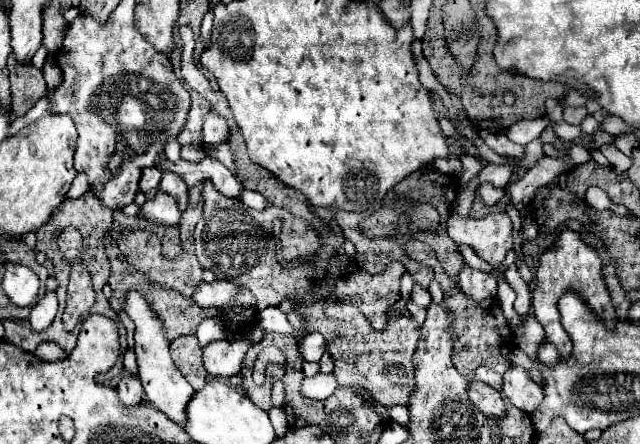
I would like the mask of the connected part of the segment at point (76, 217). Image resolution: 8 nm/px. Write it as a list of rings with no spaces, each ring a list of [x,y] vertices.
[[[87,193],[85,197],[81,199],[65,199],[65,201],[57,208],[57,213],[51,215],[49,223],[43,225],[39,231],[37,231],[37,251],[41,251],[47,259],[53,261],[55,265],[55,279],[59,281],[59,289],[57,289],[57,297],[59,297],[59,303],[65,303],[65,297],[67,297],[67,283],[69,283],[69,275],[71,275],[71,265],[69,261],[65,261],[65,255],[59,251],[59,245],[57,245],[57,237],[63,233],[65,227],[73,226],[78,231],[81,231],[81,237],[83,237],[83,253],[81,253],[81,263],[85,263],[85,269],[89,269],[89,275],[91,275],[91,281],[93,281],[93,287],[95,287],[95,293],[97,293],[97,299],[101,303],[107,303],[101,289],[107,285],[107,279],[111,275],[111,265],[109,265],[109,259],[107,259],[107,253],[105,253],[105,235],[111,227],[111,221],[113,221],[113,211],[111,209],[105,209],[95,197],[93,193]]]

